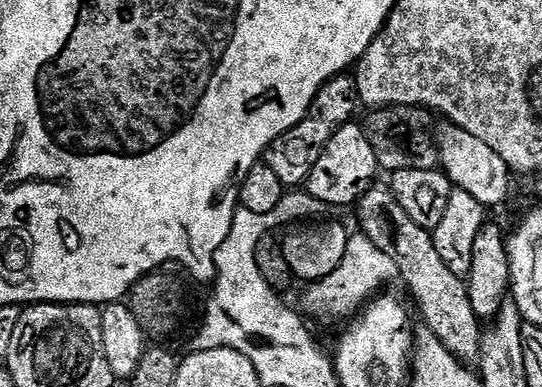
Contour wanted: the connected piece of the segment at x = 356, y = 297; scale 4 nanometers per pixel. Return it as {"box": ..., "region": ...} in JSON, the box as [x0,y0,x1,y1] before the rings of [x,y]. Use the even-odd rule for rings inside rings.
{"box":[304,234,398,321],"region":[[[360,234],[350,235],[347,242],[347,250],[343,253],[343,260],[327,278],[312,281],[305,292],[304,311],[314,316],[317,320],[342,320],[348,321],[357,315],[370,300],[374,299],[382,291],[384,284],[398,279],[397,267],[371,238]]]}

